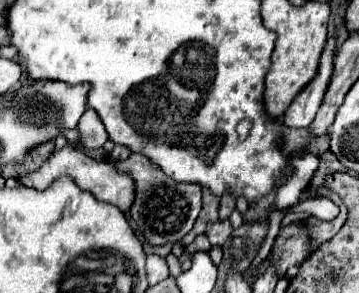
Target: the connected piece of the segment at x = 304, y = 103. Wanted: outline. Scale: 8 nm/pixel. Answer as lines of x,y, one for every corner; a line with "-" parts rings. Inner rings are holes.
334,20
328,24
328,40
324,52
320,56
320,68
316,76
306,84
306,88
290,102
286,108
282,122
290,128
308,128
310,122
318,114
318,106
326,94
326,86
330,82
330,74
334,74
334,54
336,54
336,36
334,36

